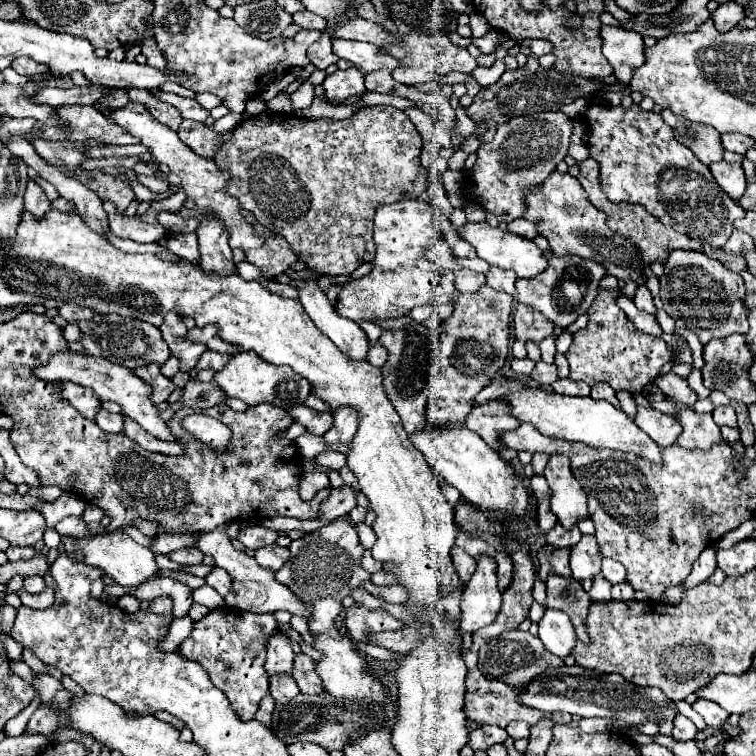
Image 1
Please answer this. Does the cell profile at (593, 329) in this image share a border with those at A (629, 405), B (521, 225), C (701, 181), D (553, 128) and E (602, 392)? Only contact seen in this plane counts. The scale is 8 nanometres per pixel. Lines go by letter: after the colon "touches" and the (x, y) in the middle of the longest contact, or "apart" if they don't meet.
A: touches (624, 390)
B: apart
C: apart
D: apart
E: touches (605, 382)

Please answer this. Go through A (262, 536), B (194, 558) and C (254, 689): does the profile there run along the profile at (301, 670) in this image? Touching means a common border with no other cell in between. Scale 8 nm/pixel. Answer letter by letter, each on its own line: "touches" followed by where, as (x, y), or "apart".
A: apart
B: apart
C: apart

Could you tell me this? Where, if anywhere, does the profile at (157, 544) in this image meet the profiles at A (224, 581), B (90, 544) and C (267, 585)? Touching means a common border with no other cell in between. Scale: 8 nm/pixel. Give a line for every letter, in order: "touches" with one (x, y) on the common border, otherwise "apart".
A: apart
B: touches (151, 551)
C: touches (194, 539)

